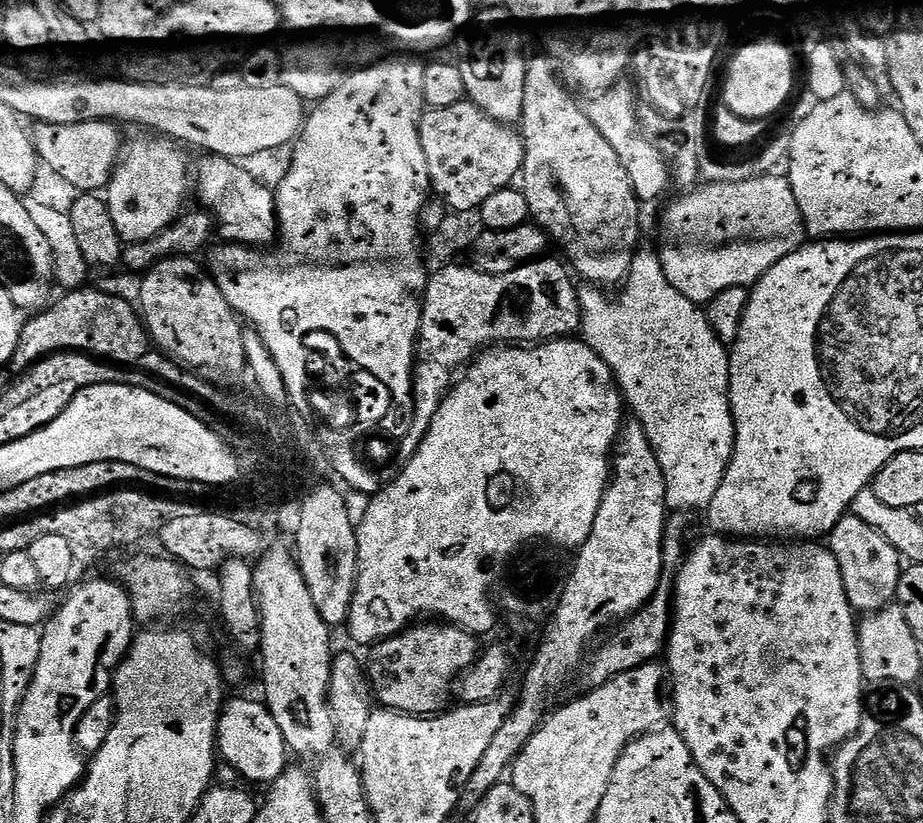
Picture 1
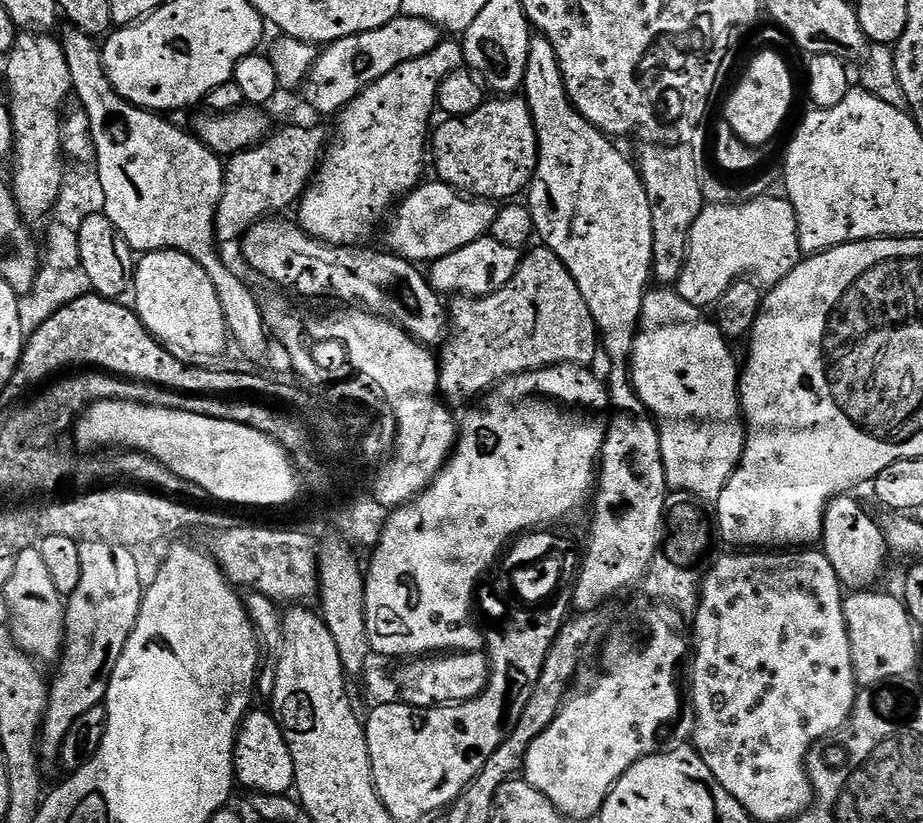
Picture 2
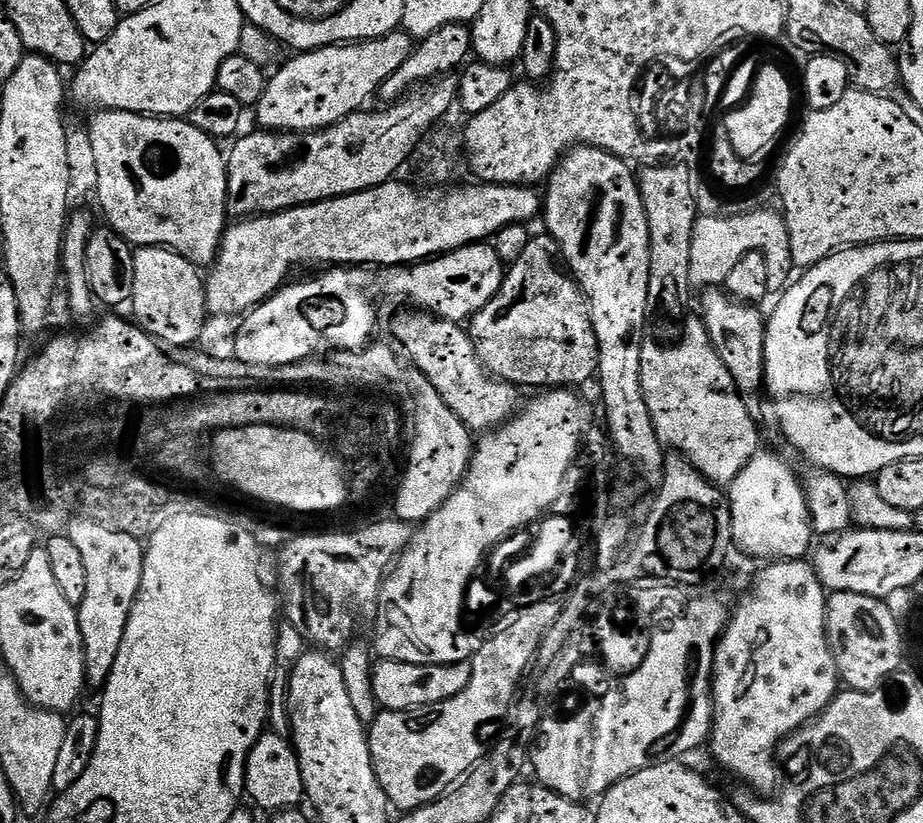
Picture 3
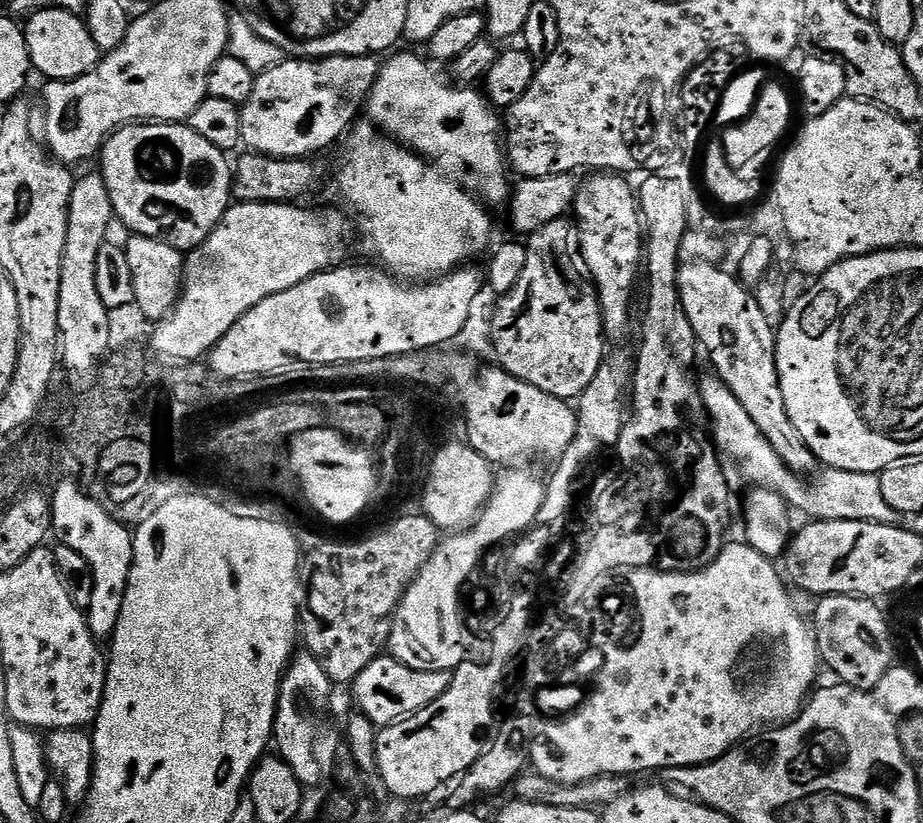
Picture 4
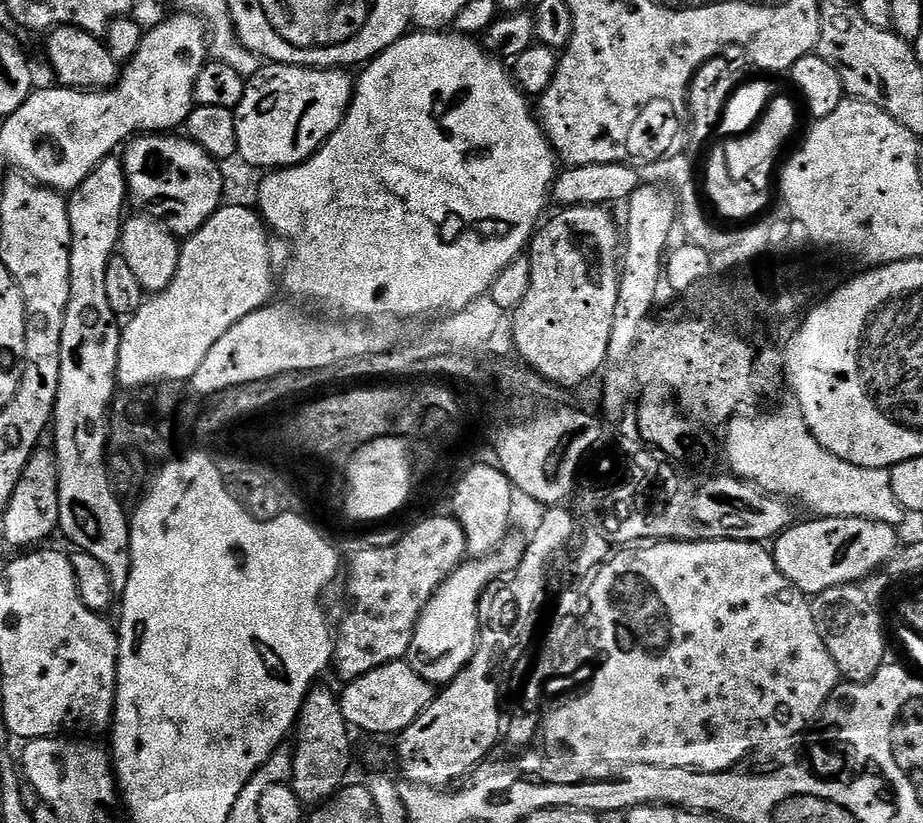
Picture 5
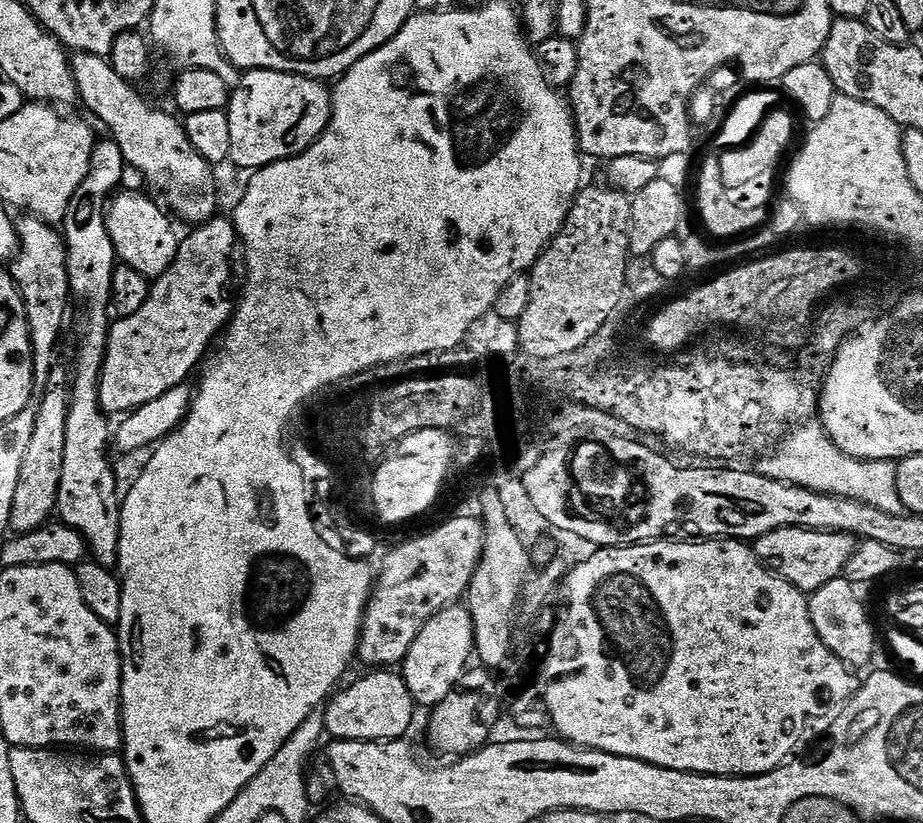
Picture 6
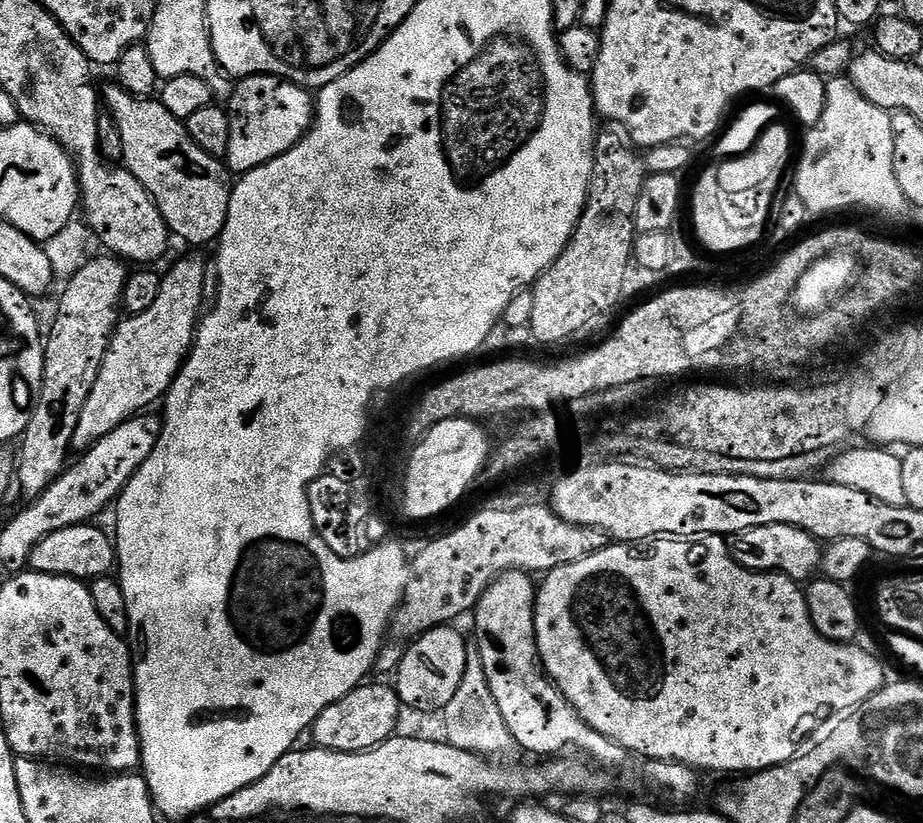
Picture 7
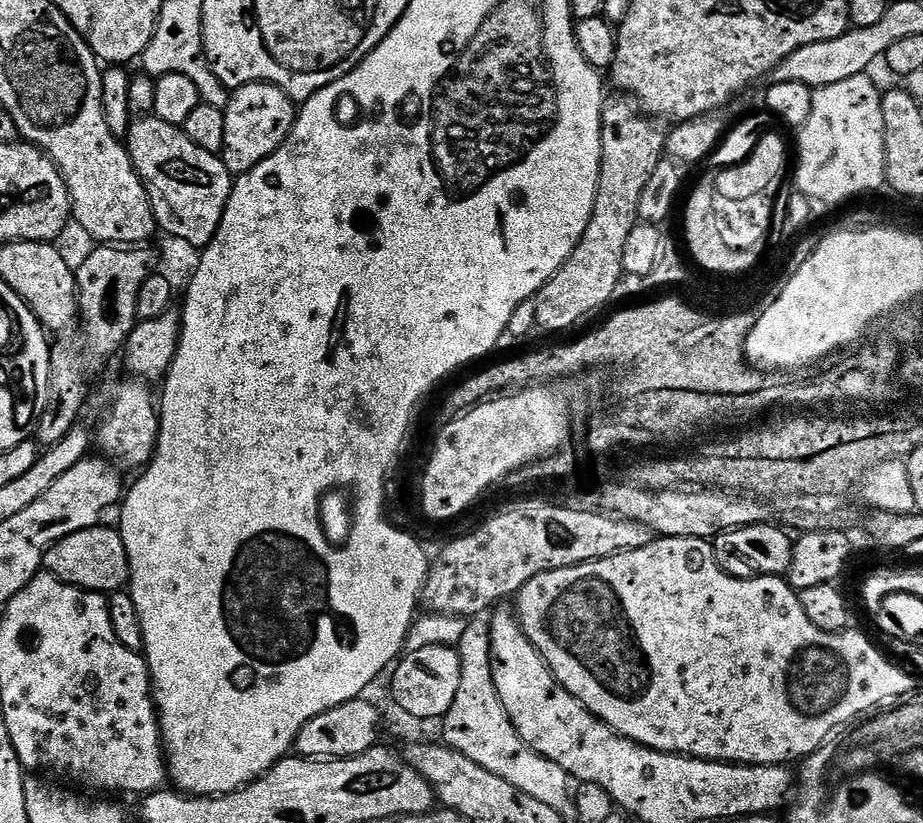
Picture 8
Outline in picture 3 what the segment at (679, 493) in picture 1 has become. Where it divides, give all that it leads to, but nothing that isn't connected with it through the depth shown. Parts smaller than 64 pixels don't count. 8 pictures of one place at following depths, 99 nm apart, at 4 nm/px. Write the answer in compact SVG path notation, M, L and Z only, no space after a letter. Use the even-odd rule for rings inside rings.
M703 319L687 320L683 321L682 331L675 342L660 342L664 344L645 343L642 350L642 394L646 398L646 406L650 406L650 418L654 422L660 443L664 445L665 449L672 451L673 448L676 451L673 453L679 454L685 460L689 460L711 484L730 486L738 478L738 474L743 468L761 451L760 432L756 429L758 420L757 417L750 414L750 410L744 405L744 397L741 396L740 391L734 386L734 378L730 378L730 370L726 370L722 358L718 358L718 350L714 350L714 342L710 342L710 334L706 330Z

